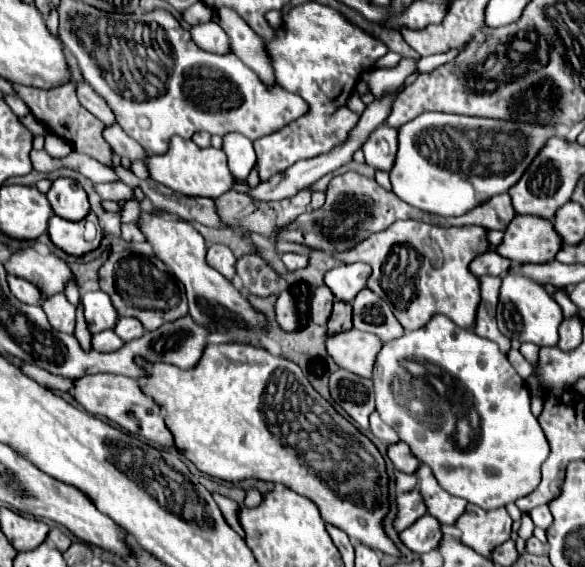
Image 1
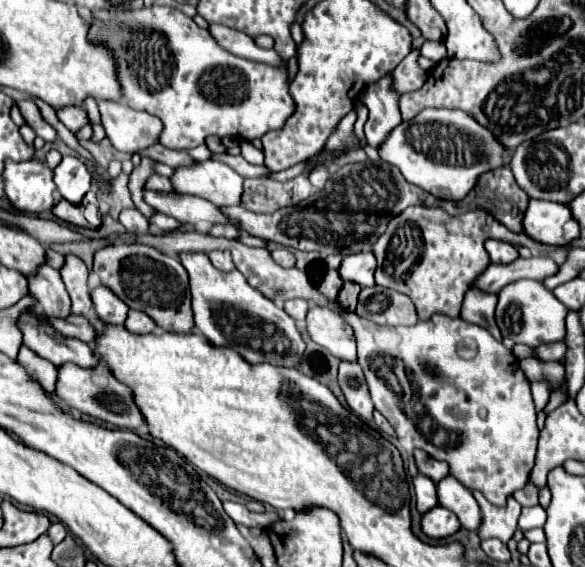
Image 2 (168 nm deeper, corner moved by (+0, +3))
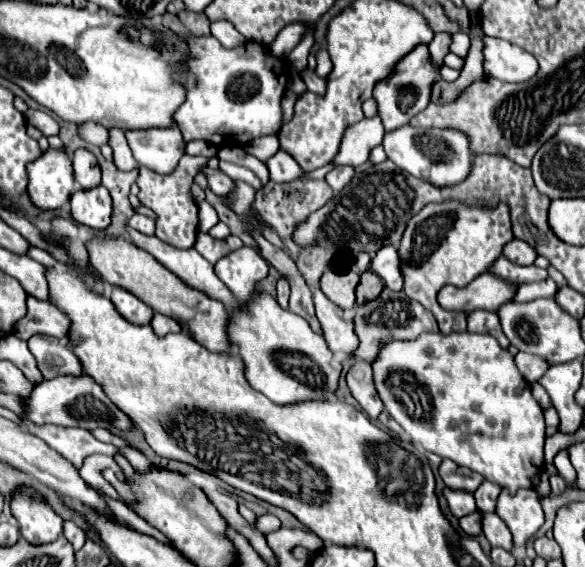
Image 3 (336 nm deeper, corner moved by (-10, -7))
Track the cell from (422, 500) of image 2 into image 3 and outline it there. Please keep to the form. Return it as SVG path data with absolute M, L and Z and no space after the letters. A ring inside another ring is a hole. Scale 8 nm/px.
M446 489L444 495L446 495L446 499L448 499L450 511L452 511L456 517L470 515L470 513L474 513L474 511L478 509L478 507L476 507L476 501L474 501L474 495L468 493L468 491L452 491L452 489Z

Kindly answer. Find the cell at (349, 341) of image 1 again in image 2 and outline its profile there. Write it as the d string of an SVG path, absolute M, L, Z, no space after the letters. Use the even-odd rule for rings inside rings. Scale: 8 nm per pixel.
M312 307L306 315L308 335L314 343L328 349L340 361L356 361L354 329L326 307Z

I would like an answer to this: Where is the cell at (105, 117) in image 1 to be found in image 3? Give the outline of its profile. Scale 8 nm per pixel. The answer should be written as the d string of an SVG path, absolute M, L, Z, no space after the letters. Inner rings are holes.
M178 127L128 131L126 139L134 159L160 175L172 173L186 151L186 143Z

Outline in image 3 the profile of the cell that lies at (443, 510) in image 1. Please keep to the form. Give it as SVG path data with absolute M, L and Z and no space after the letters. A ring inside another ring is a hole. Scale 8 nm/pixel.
M484 513L482 517L484 535L488 537L492 547L502 547L506 551L512 551L512 533L508 533L506 523L496 513Z

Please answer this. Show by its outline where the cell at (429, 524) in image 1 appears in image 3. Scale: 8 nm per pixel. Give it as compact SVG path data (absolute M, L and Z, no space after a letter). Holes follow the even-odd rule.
M474 511L472 515L466 515L460 519L460 527L468 533L468 535L480 535L482 533L482 513L480 511Z

